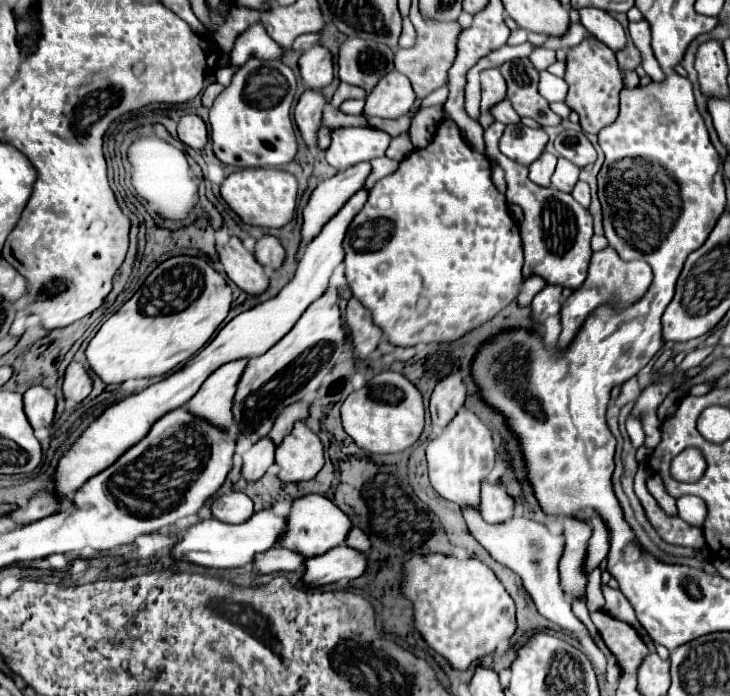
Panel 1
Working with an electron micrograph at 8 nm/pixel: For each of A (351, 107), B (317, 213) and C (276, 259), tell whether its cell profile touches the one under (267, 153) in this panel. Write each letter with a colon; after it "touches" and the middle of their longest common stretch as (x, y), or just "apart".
A: apart
B: apart
C: apart

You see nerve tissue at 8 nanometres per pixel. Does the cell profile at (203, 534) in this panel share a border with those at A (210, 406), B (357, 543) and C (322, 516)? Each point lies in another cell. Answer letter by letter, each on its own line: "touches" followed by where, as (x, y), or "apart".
A: apart
B: apart
C: touches (281, 532)

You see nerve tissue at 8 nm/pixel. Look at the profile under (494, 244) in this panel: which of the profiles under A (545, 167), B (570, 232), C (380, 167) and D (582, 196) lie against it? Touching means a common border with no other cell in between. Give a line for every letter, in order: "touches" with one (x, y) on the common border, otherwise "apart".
A: apart
B: touches (523, 249)
C: touches (385, 176)
D: apart

